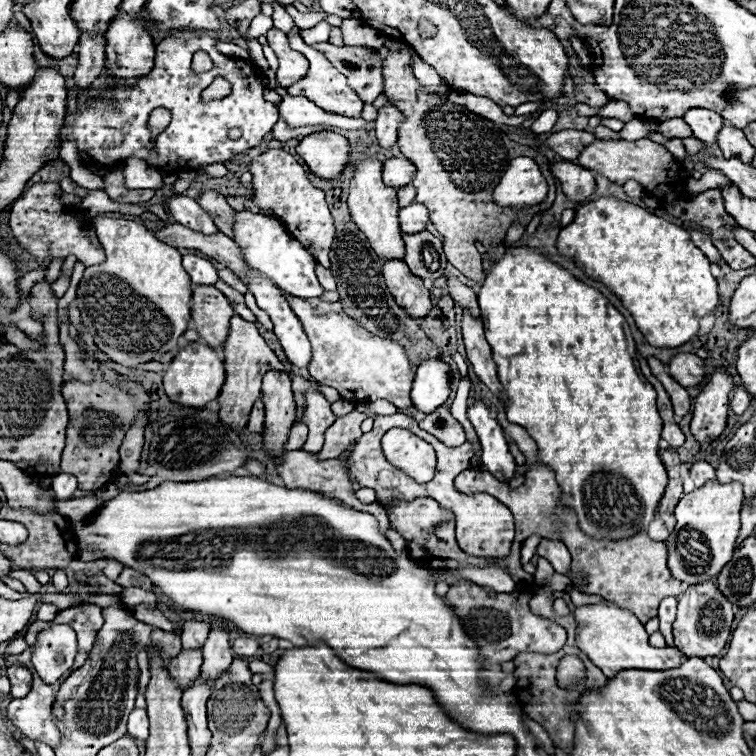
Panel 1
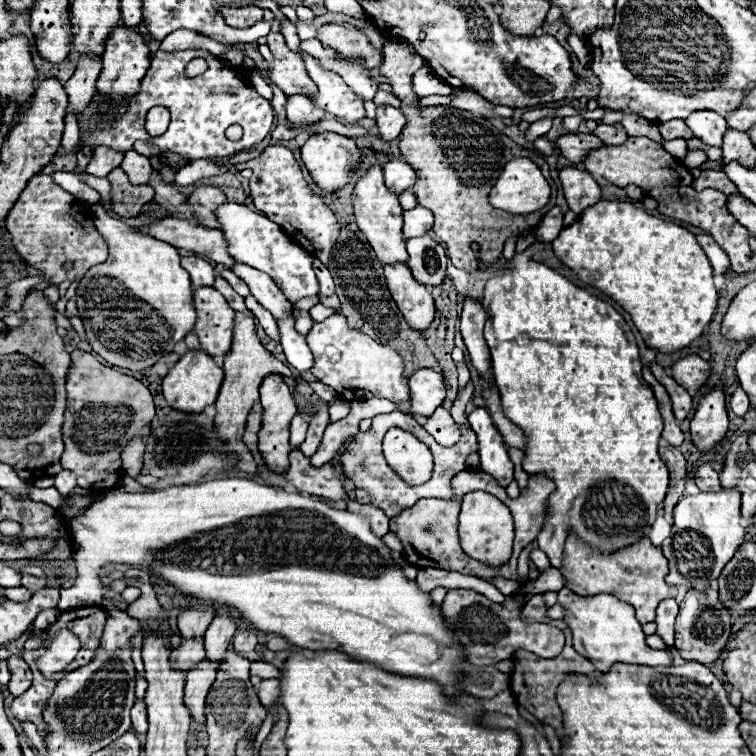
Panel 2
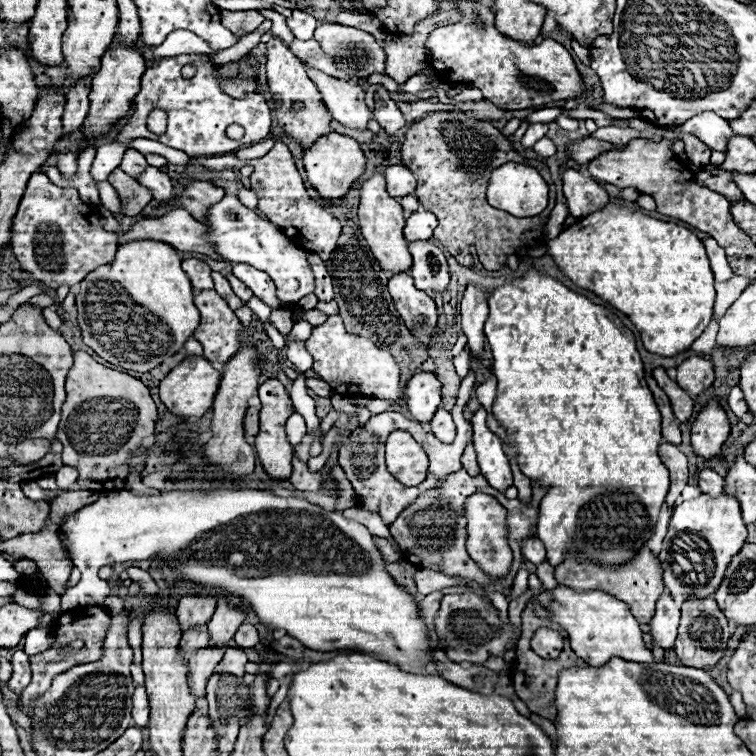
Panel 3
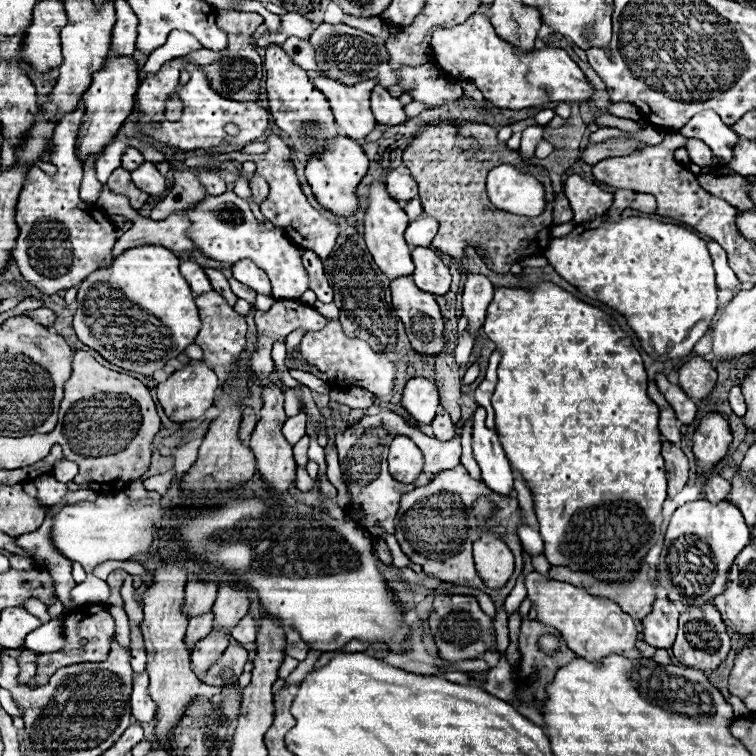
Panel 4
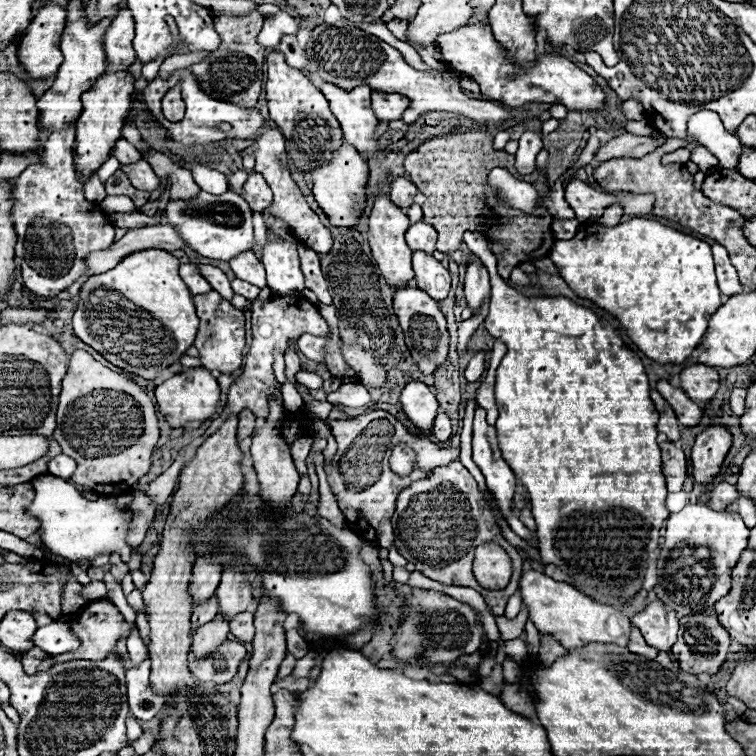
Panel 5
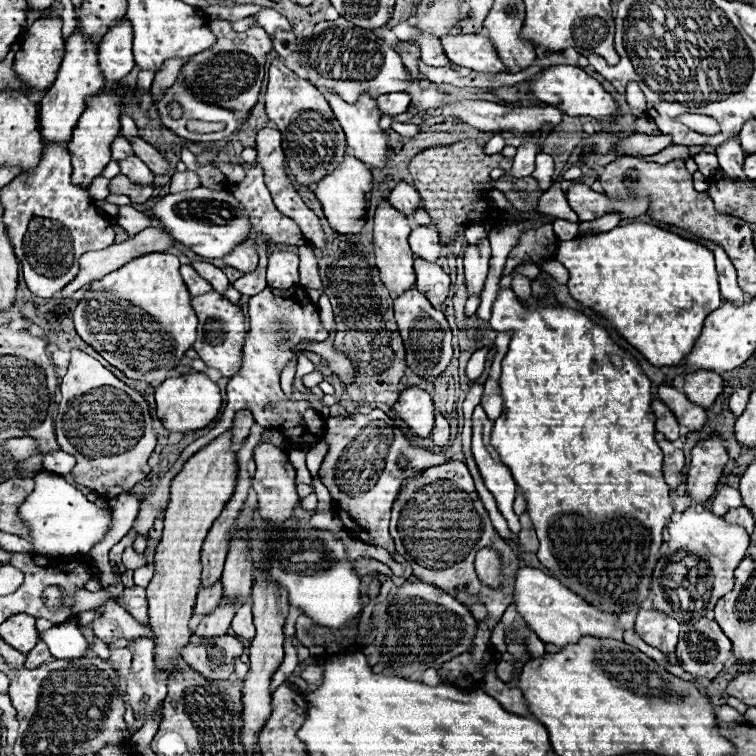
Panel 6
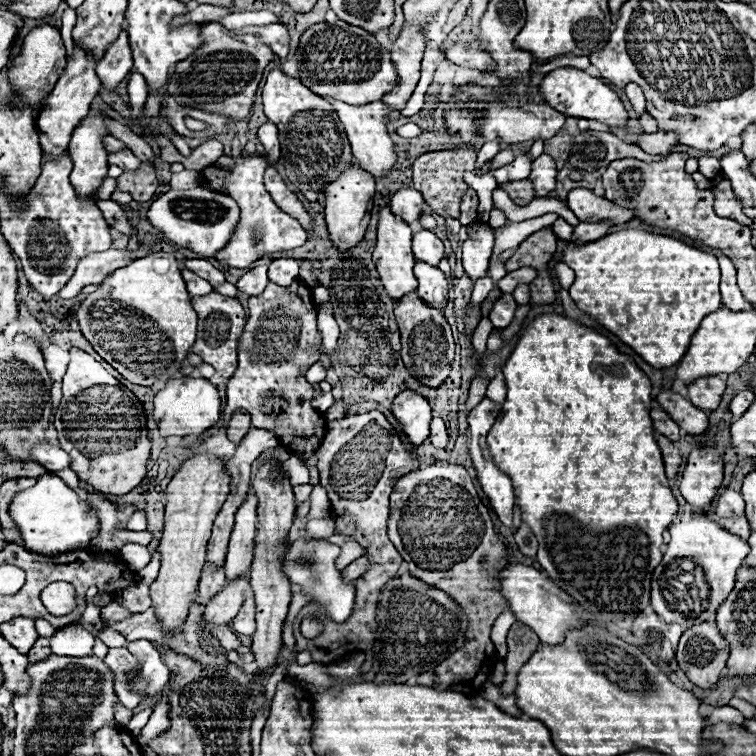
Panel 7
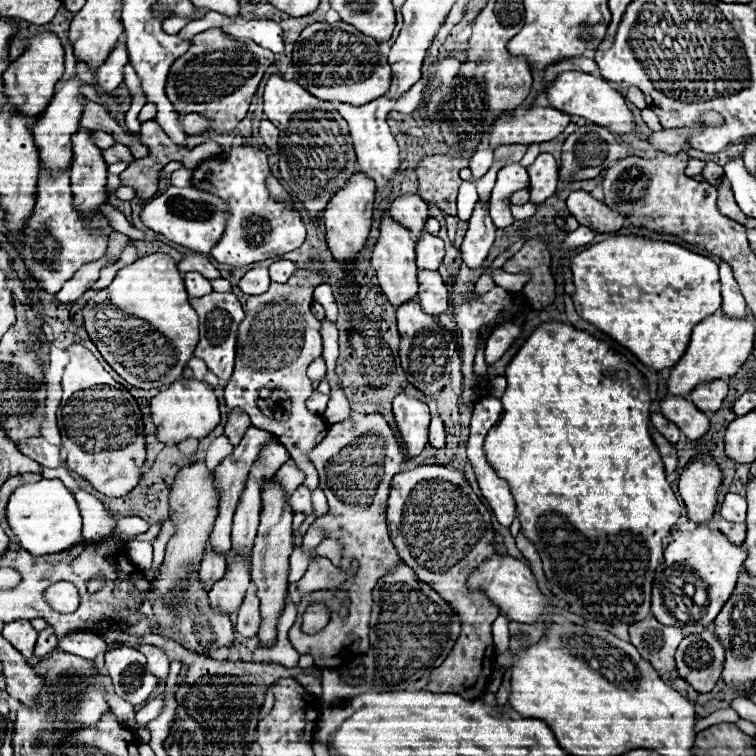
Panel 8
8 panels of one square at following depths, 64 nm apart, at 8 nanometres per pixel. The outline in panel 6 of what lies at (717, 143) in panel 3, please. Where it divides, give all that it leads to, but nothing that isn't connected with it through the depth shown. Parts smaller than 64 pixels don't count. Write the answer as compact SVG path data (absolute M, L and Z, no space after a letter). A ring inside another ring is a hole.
M688 114L684 124L690 130L694 130L698 134L704 134L704 136L716 136L716 134L720 134L718 122L712 116L706 116L706 114ZM732 138L724 140L722 144L714 146L714 152L716 152L718 160L720 160L720 168L722 168L728 176L740 178L740 180L744 180L744 182L752 182L752 180L748 180L748 178L744 176L744 172L742 172L744 150L742 150L742 146L740 146L736 140L732 140Z

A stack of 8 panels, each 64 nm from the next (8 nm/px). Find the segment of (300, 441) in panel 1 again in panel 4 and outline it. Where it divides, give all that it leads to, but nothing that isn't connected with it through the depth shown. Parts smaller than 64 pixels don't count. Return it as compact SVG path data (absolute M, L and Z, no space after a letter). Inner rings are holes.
M302 412L296 416L290 416L282 428L282 432L290 444L296 444L304 436L304 430L306 430L306 414L302 414Z

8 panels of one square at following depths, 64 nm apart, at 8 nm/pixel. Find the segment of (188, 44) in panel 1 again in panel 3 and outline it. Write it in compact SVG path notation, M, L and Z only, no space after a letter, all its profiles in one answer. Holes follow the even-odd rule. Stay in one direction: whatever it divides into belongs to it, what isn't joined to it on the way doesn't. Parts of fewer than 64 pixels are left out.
M182 54L180 60L176 60L176 58L162 58L162 60L158 60L156 66L152 66L152 68L148 68L144 72L144 76L142 76L142 90L136 94L136 98L132 102L134 104L134 114L128 118L128 124L116 136L116 142L130 144L134 138L158 140L158 142L162 142L162 144L166 144L170 148L184 150L188 156L194 158L194 156L208 156L208 154L228 154L228 152L234 152L240 146L250 146L250 144L256 144L256 142L264 140L268 136L270 124L272 124L270 106L268 106L266 98L256 94L256 92L250 92L244 98L232 98L224 90L220 90L218 84L220 84L220 80L214 76L214 64L204 54ZM184 64L196 64L198 66L198 72L196 72L194 78L182 80L180 68ZM152 108L162 108L162 110L168 112L168 130L162 136L154 136L146 128L146 118L148 118ZM230 124L240 124L244 128L244 138L242 140L230 140L226 136L226 128Z

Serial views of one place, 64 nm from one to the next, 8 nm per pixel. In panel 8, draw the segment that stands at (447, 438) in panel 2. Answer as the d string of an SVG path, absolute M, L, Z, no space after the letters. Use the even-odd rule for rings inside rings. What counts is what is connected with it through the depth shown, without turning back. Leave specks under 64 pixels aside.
M432 418L430 422L430 438L428 444L434 448L444 448L446 446L446 434L444 434L444 422L440 418Z

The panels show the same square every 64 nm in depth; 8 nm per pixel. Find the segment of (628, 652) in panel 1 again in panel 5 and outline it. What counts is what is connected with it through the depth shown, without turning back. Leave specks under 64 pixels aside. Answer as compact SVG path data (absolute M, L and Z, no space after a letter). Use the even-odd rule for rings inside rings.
M530 570L522 574L520 580L522 588L522 600L530 610L530 620L542 634L552 634L562 646L568 648L584 648L592 642L596 644L616 644L622 648L628 648L630 642L630 618L622 618L622 612L614 606L600 604L586 596L584 592L576 590L568 582L556 582L548 578L542 572Z

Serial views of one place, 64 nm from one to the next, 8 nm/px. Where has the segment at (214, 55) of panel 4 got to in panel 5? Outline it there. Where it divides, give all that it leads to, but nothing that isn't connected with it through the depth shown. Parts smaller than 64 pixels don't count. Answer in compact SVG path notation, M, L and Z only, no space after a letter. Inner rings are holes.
M202 50L202 52L190 52L190 54L174 54L174 56L170 56L170 58L164 60L164 64L160 66L158 76L164 78L164 74L170 74L172 70L188 68L188 66L192 66L192 64L202 62L202 58L208 58L208 56L210 56L210 52L204 52L204 50Z

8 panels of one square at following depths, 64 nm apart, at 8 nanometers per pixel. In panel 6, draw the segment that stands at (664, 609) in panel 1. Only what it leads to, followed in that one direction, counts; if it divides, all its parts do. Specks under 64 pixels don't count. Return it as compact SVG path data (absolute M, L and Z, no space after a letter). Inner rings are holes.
M656 608L640 610L634 630L646 644L658 648L662 654L670 654L674 652L678 642L678 620L674 620L672 616L664 616L666 614L658 612Z

